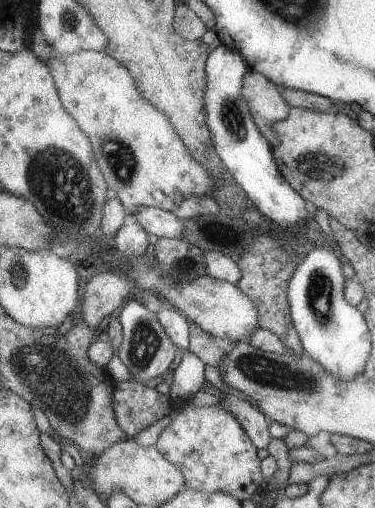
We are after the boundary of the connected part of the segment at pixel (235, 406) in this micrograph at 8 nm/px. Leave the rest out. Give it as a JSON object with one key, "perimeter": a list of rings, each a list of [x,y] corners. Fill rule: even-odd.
{"perimeter":[[[225,395],[217,404],[238,419],[257,448],[267,448],[271,439],[267,430],[269,420],[257,407],[233,395]]]}

